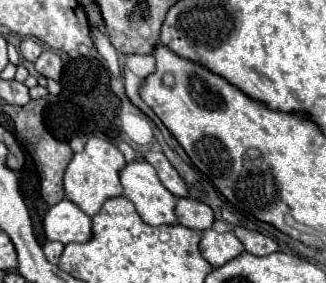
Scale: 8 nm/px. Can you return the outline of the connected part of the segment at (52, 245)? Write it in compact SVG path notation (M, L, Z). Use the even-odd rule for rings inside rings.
M45 242L43 244L43 252L45 252L45 258L51 262L51 264L57 264L59 262L59 256L63 252L63 244L61 242Z

